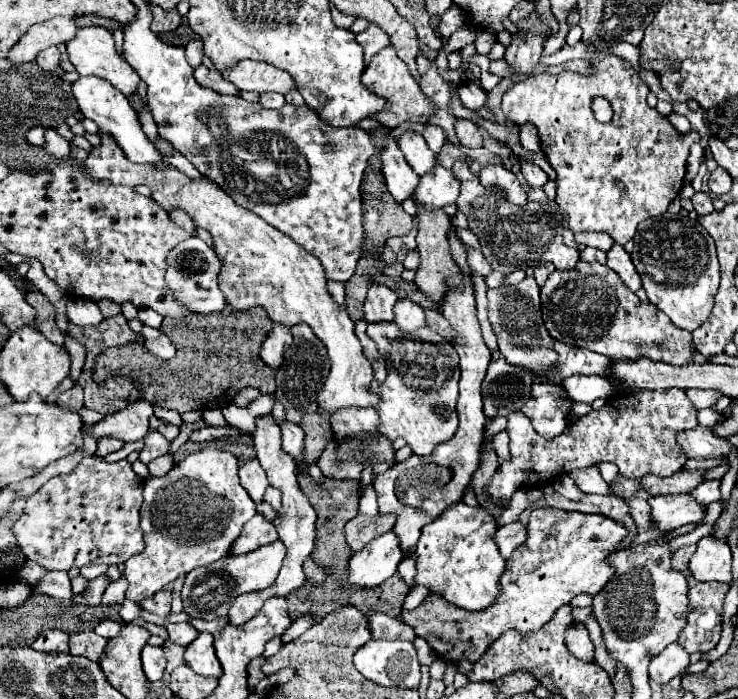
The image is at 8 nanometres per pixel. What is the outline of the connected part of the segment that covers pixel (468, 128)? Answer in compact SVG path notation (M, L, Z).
M456 118L454 130L456 130L456 136L458 136L460 144L470 146L470 148L482 146L482 134L480 134L480 130L478 130L478 126L474 122L464 120L464 118Z

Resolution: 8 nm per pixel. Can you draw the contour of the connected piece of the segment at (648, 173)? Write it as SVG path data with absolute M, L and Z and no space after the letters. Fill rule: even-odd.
M610 54L610 56L604 56L604 58L600 58L600 60L590 62L590 66L592 66L592 74L562 72L562 74L556 74L556 76L554 76L554 74L546 74L546 72L544 72L544 74L534 74L534 76L530 76L530 78L524 78L524 80L516 82L512 88L506 90L506 94L504 94L504 98L502 98L502 112L504 112L504 116L506 116L510 122L514 122L514 124L532 122L532 124L538 128L542 152L546 154L548 162L550 162L550 164L554 166L554 170L556 170L556 188L558 188L556 204L568 214L568 226L570 226L574 232L580 232L580 230L608 232L608 234L614 238L616 244L622 244L622 246L624 246L626 242L630 242L630 240L634 238L634 230L636 230L636 226L638 226L642 220L664 214L666 208L670 206L670 202L680 194L680 190L682 190L682 186L684 186L686 160L688 160L688 154L690 154L690 146L696 144L696 142L700 144L700 142L702 142L702 136L700 136L696 130L690 130L690 132L686 132L686 134L678 132L678 130L670 124L670 120L668 120L666 116L662 116L656 108L648 106L648 102L646 102L648 86L646 86L646 82L640 78L640 74L632 68L630 62L626 62L626 60L622 60L622 58L614 56L614 54ZM598 96L606 98L606 100L612 104L612 108L614 108L614 118L612 118L610 122L598 122L598 120L594 118L592 102L594 102L594 98L598 98Z

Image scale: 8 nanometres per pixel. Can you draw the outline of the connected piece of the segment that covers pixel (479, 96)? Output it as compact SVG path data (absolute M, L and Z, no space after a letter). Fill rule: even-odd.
M464 82L458 86L460 102L470 110L480 110L488 104L488 92L478 82Z

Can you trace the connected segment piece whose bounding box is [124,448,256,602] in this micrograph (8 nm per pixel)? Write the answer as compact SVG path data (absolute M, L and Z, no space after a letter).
M206 448L192 452L162 478L144 482L144 502L140 508L146 548L124 562L124 576L130 586L126 598L140 602L178 576L208 566L230 554L242 526L256 514L256 504L242 488L238 460L230 452Z

